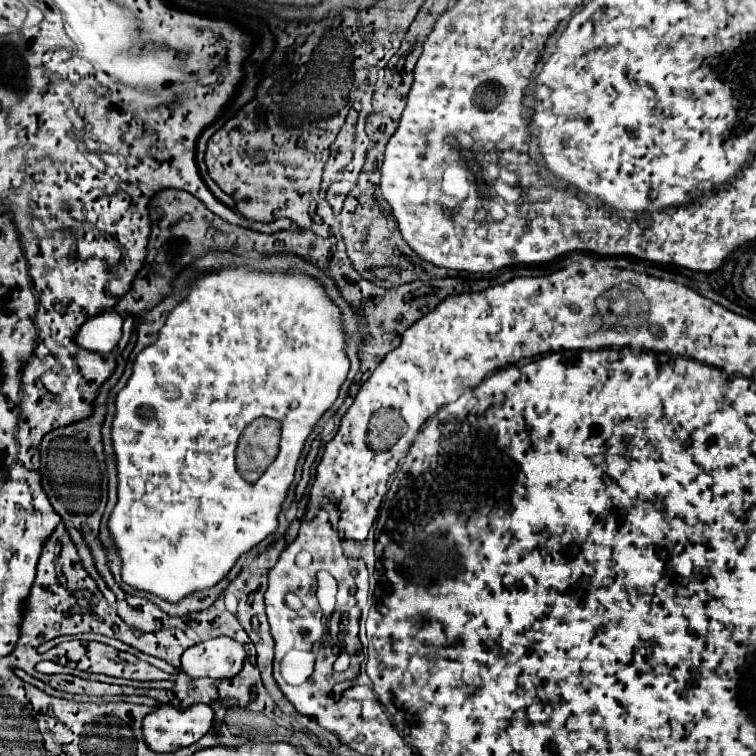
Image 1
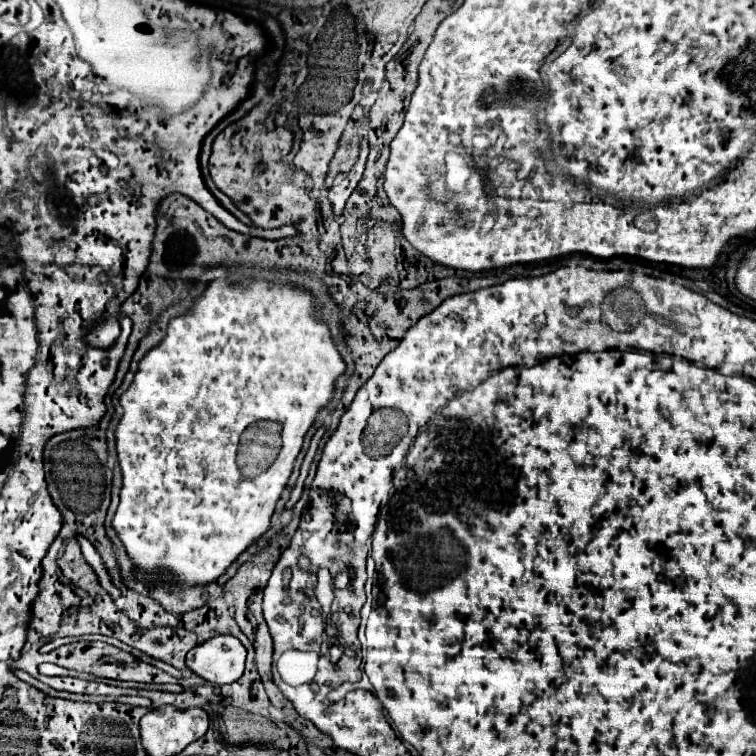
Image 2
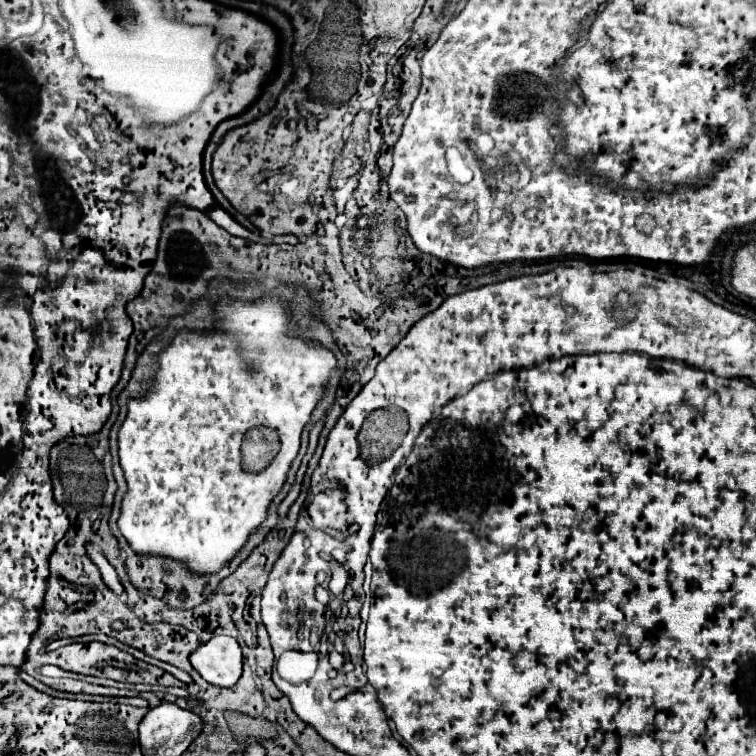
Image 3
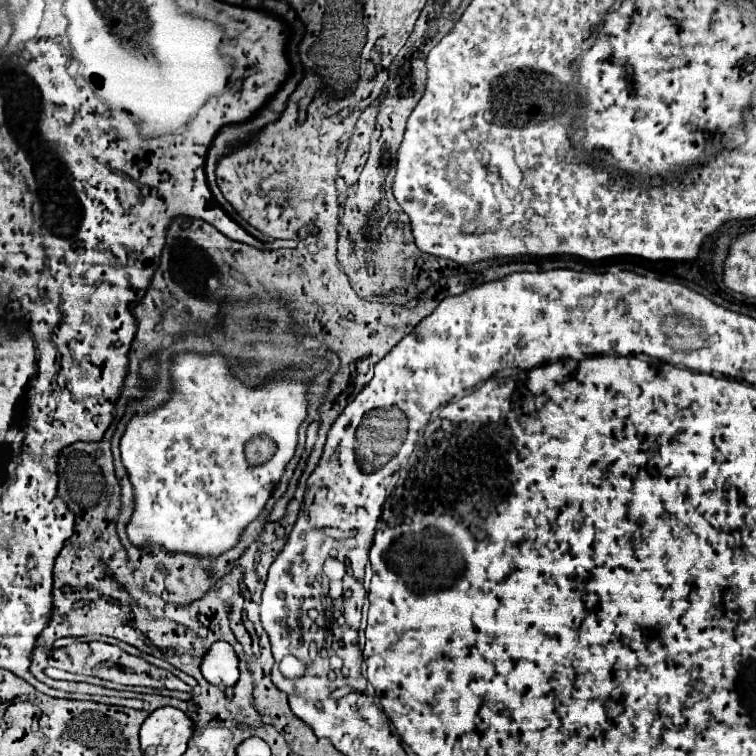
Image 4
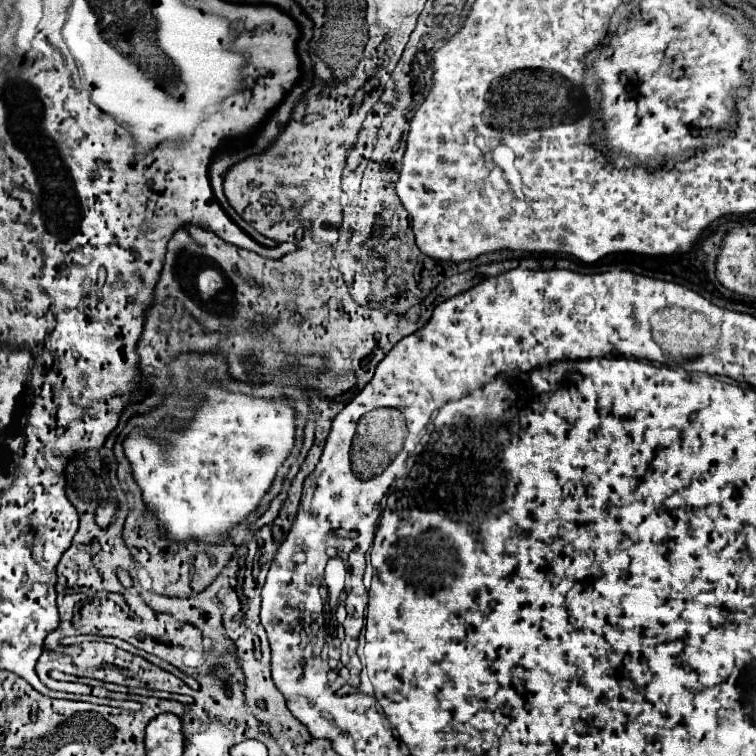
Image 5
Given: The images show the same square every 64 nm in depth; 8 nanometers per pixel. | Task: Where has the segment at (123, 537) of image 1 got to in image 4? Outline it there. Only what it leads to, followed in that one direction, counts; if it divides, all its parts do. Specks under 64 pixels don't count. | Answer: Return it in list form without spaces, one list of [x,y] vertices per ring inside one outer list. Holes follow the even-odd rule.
[[[180,354],[174,358],[172,362],[172,398],[162,406],[162,408],[156,408],[148,414],[138,414],[130,420],[130,424],[126,426],[126,432],[120,440],[120,450],[122,450],[122,462],[128,470],[128,476],[130,476],[130,482],[134,486],[134,492],[136,492],[136,498],[134,498],[134,514],[132,514],[132,520],[128,524],[128,536],[132,540],[132,544],[136,546],[142,546],[144,542],[152,542],[152,544],[162,544],[166,546],[166,550],[174,550],[174,552],[190,552],[190,554],[196,554],[196,556],[202,556],[202,558],[210,558],[210,556],[218,556],[230,548],[234,548],[240,540],[240,534],[242,530],[262,512],[264,504],[268,502],[270,494],[272,494],[272,488],[276,486],[276,482],[280,480],[282,472],[284,472],[284,466],[292,460],[294,456],[294,450],[296,450],[296,442],[298,442],[298,426],[302,424],[302,420],[306,418],[306,380],[302,380],[304,376],[312,378],[316,374],[320,374],[322,366],[326,362],[324,360],[316,360],[312,364],[312,368],[308,370],[296,370],[296,372],[284,372],[286,376],[282,376],[280,380],[274,380],[274,382],[268,382],[266,386],[262,388],[246,388],[240,380],[232,378],[230,372],[228,372],[228,366],[226,366],[226,360],[224,356],[220,354],[210,354],[210,356],[200,356],[200,354]],[[254,438],[270,438],[274,444],[276,444],[276,452],[274,456],[264,462],[264,464],[258,464],[258,466],[252,466],[246,456],[244,456],[244,446],[254,440]]]

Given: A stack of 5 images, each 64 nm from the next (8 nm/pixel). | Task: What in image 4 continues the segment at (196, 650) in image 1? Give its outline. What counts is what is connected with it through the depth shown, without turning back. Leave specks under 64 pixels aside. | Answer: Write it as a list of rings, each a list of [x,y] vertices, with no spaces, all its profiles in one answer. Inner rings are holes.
[[[218,640],[210,652],[202,658],[202,674],[208,682],[216,686],[234,686],[240,672],[238,672],[238,658],[228,642]]]

